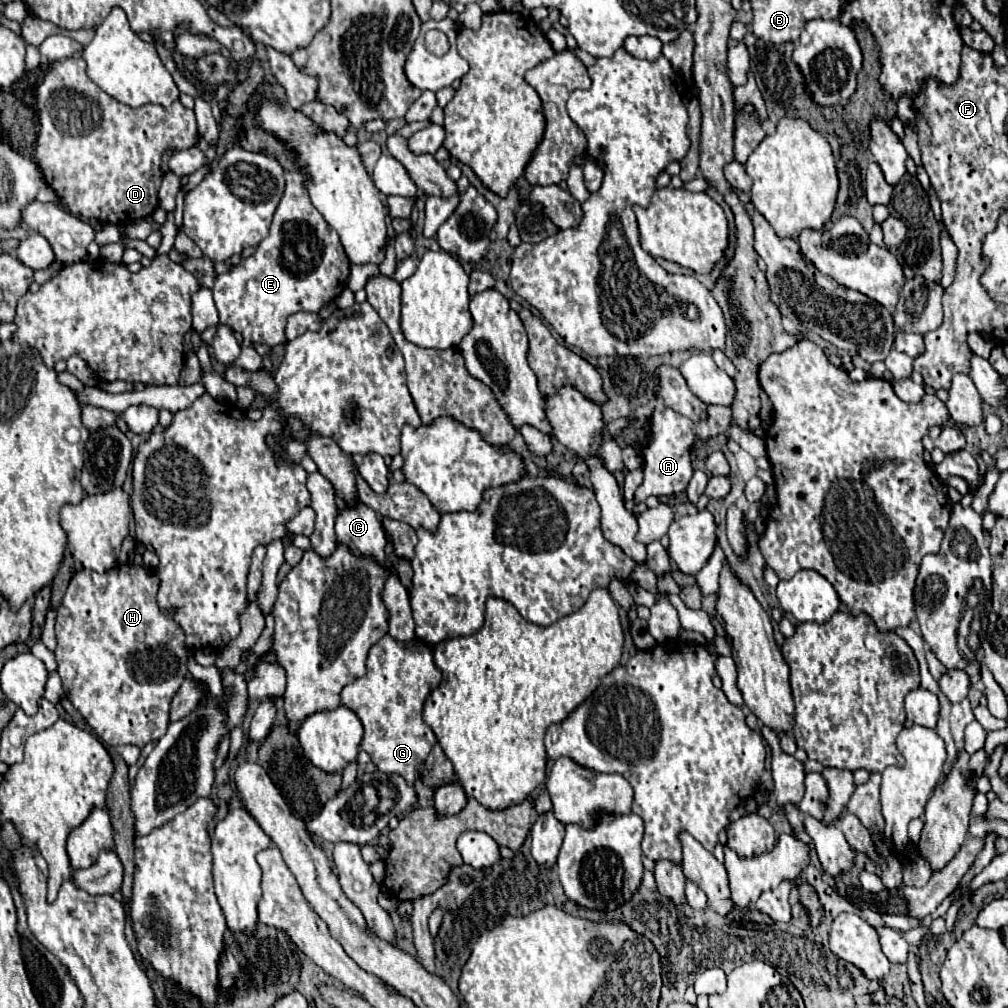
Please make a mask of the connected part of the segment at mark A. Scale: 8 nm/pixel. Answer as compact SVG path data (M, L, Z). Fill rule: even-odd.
M661 410L653 412L651 416L651 442L643 450L643 472L645 480L635 492L635 502L645 502L647 496L669 496L679 494L687 488L693 466L691 466L691 446L695 442L695 426L689 418L673 412L673 410Z

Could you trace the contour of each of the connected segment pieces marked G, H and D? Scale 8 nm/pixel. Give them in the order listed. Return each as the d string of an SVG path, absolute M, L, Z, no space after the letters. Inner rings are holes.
M385 634L371 650L367 656L367 674L353 684L347 684L341 692L341 704L349 710L353 710L359 720L363 722L365 736L363 736L363 746L365 751L375 762L375 766L385 772L385 774L401 774L407 784L415 784L419 778L425 758L435 746L435 734L431 728L423 722L423 706L425 698L429 698L431 690L441 682L441 670L437 670L433 662L433 646L427 642L421 642L419 638L413 638L409 642L397 642L393 636Z
M119 564L113 570L99 574L93 570L83 568L81 572L77 572L73 576L73 580L69 582L69 588L63 596L63 602L57 610L57 622L55 622L55 636L57 636L57 648L55 648L55 656L57 656L57 664L59 670L57 674L61 676L63 682L63 690L65 690L65 698L69 698L73 702L73 706L83 714L83 718L87 720L87 724L93 728L93 732L109 746L125 746L125 744L135 744L139 748L143 748L147 742L155 742L159 740L167 726L169 726L169 704L173 694L179 690L181 682L187 676L187 646L185 646L185 636L181 632L181 628L173 622L171 614L163 614L157 606L157 588L159 588L159 578L153 570L143 568L143 566L129 566L129 564Z
M67 58L67 60L61 60L57 64L51 66L51 70L45 74L43 82L37 87L36 101L37 111L41 112L41 118L39 118L39 136L37 136L37 146L35 146L35 160L37 164L41 166L43 174L45 174L45 180L47 184L57 192L57 196L67 204L67 208L75 214L75 216L83 216L83 218L97 218L101 222L113 222L113 224L129 224L131 220L141 220L141 218L147 218L155 212L155 208L159 206L159 198L157 198L157 192L159 192L159 186L161 186L161 180L163 180L163 170L161 170L161 164L163 164L163 156L167 150L173 150L175 152L181 152L181 150L187 150L191 146L197 144L199 140L199 132L197 132L197 122L195 122L195 114L193 110L187 110L179 100L173 102L173 106L165 108L165 106L153 106L153 104L147 104L143 108L131 108L131 106L125 106L121 102L117 102L115 98L109 98L109 94L105 94L85 72L85 60L83 58ZM75 112L83 112L81 118L69 118L69 114L75 114Z

